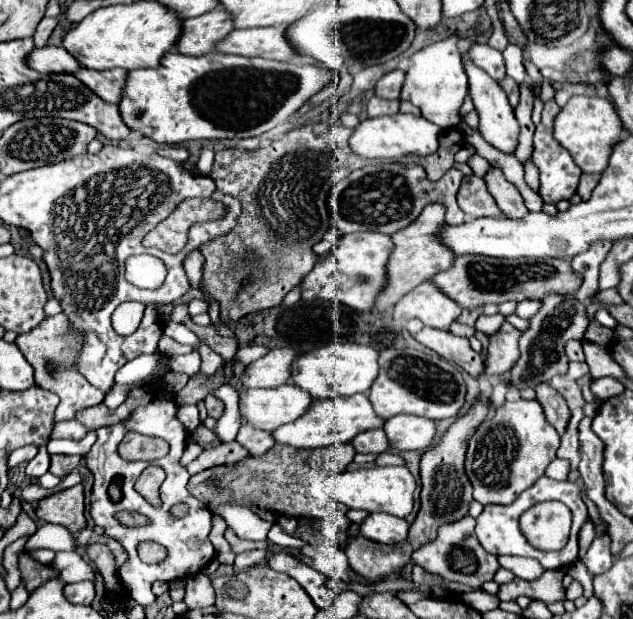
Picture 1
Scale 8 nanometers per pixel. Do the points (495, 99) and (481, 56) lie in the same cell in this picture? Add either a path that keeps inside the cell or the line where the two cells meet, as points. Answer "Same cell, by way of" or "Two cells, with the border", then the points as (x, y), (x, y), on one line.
Two cells, with the border (464, 60), (471, 61), (473, 65), (478, 66), (479, 69), (489, 74), (491, 79), (500, 83)

